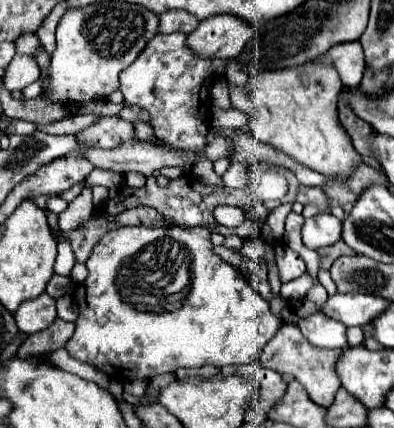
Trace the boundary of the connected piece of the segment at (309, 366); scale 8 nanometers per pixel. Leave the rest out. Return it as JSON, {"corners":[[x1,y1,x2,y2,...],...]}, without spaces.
{"corners":[[282,324,280,330,276,332,276,336,264,346,264,350,260,354,260,364,276,370,278,374,292,374,308,390,308,396,312,398,312,402,328,408,334,402,338,388,342,386,340,378,336,374,336,362,338,362,340,354,342,354,342,350,316,350,314,346,308,346,308,342,304,342,304,336,300,334,298,326]]}

